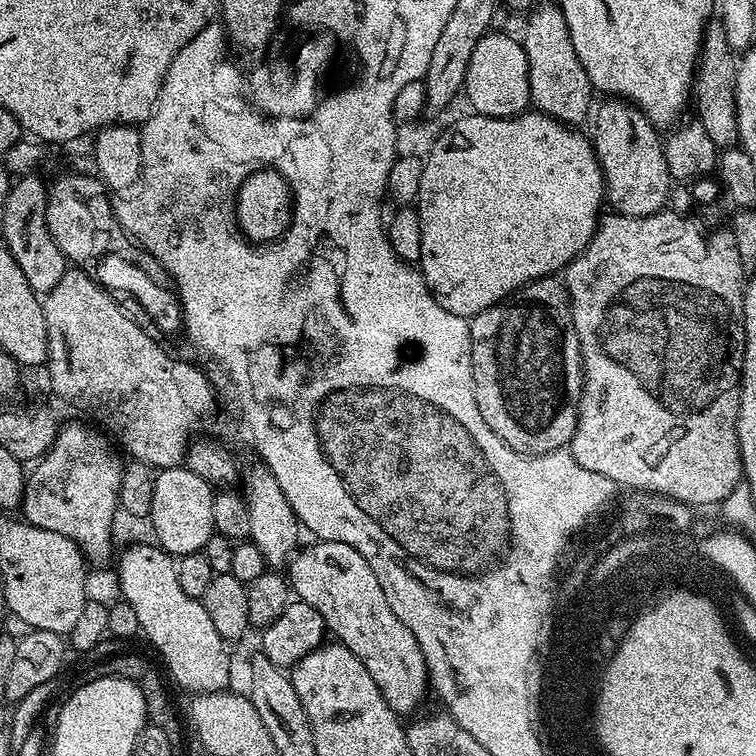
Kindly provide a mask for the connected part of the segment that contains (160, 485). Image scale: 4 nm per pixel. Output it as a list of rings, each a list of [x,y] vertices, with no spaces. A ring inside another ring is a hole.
[[[186,467],[157,471],[150,517],[152,528],[156,531],[155,543],[176,558],[203,550],[208,539],[214,535],[213,495],[213,485],[207,484],[202,478],[198,478],[198,474]]]

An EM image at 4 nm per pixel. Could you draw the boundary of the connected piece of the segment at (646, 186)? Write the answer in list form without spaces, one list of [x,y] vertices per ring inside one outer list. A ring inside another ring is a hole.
[[[623,98],[605,101],[594,112],[594,147],[600,168],[604,171],[607,203],[612,203],[616,207],[613,209],[622,216],[655,216],[665,211],[674,187],[673,178],[667,170],[661,133],[635,104],[629,104]]]

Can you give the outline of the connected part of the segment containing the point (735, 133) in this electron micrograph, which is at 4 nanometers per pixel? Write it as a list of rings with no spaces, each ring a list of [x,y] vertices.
[[[709,23],[704,29],[704,38],[700,41],[700,55],[694,81],[694,108],[696,104],[694,116],[720,150],[733,147],[740,138],[736,113],[737,67],[738,56],[730,46],[730,42],[726,42],[726,30],[723,24]]]

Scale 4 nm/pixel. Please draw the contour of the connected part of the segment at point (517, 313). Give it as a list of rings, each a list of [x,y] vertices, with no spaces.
[[[556,278],[531,280],[524,287],[513,292],[507,300],[482,310],[478,315],[471,317],[468,329],[472,335],[472,381],[474,382],[474,398],[478,402],[478,414],[482,414],[482,422],[506,442],[515,452],[524,456],[545,456],[547,452],[559,452],[567,449],[572,442],[572,435],[576,429],[576,419],[580,408],[580,392],[584,388],[584,367],[580,361],[580,347],[578,334],[574,330],[572,321],[572,303],[568,300],[568,290]]]

